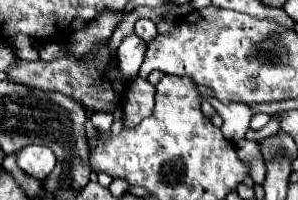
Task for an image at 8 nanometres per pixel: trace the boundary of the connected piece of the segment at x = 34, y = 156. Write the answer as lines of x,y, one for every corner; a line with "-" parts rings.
27,145
17,155
17,165
33,179
45,179
55,167
55,155
45,145

